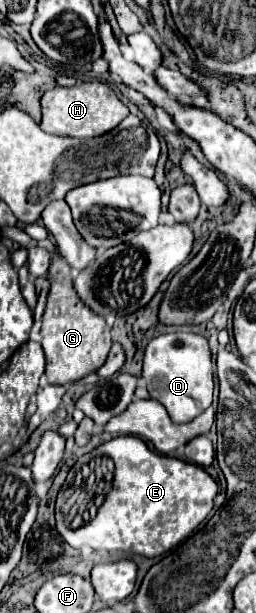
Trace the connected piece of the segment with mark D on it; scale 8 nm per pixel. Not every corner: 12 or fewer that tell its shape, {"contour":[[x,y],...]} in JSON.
{"contour":[[162,334],[146,346],[150,398],[174,422],[212,404],[208,340]]}

